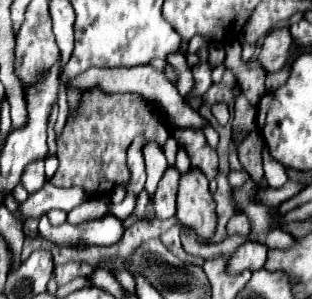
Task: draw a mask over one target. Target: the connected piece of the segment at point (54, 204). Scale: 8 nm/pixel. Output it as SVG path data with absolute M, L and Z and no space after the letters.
M46 183L38 193L30 195L28 201L20 205L20 213L22 213L24 219L40 217L50 209L62 209L62 211L68 213L70 209L78 207L86 199L88 197L84 195L84 191L80 187L60 189L60 187L54 187L52 183Z

